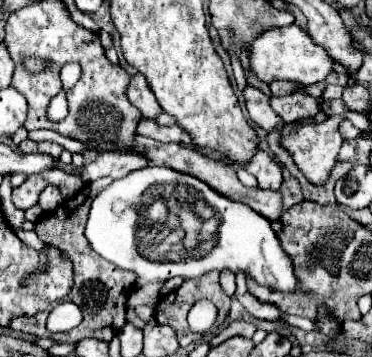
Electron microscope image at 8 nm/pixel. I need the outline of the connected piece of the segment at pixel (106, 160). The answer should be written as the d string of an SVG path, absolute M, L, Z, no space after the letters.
M103 152L95 158L95 162L87 164L81 170L81 180L83 184L91 184L97 178L103 176L111 176L111 178L121 178L127 176L133 170L145 168L147 166L147 158L141 154L117 154L117 152Z

